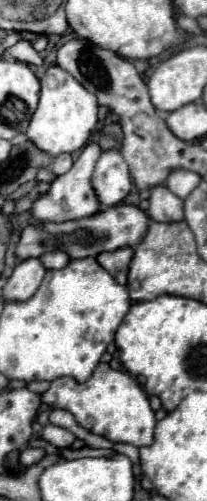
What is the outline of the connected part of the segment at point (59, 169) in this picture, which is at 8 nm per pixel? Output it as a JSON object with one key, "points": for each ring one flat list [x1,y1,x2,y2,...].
{"points":[[68,153,54,157,54,161,50,165,54,175,64,175,66,171,70,171,70,167,72,167,72,155,68,155]]}

